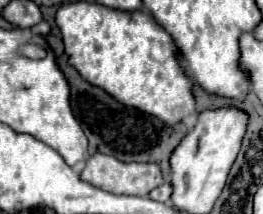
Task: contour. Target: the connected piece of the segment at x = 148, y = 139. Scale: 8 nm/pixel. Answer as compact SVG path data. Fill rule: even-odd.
M47 36L45 40L47 40L49 48L55 52L57 64L71 86L71 108L73 108L73 114L79 120L85 136L89 138L89 154L101 152L107 156L115 156L121 162L155 162L161 166L163 176L167 178L169 176L169 156L171 156L173 148L179 144L179 140L185 136L185 126L179 124L179 128L171 128L171 126L163 124L161 120L151 118L135 108L121 106L107 92L103 92L97 86L91 86L81 76L77 76L77 72L65 62L63 42L59 36Z

